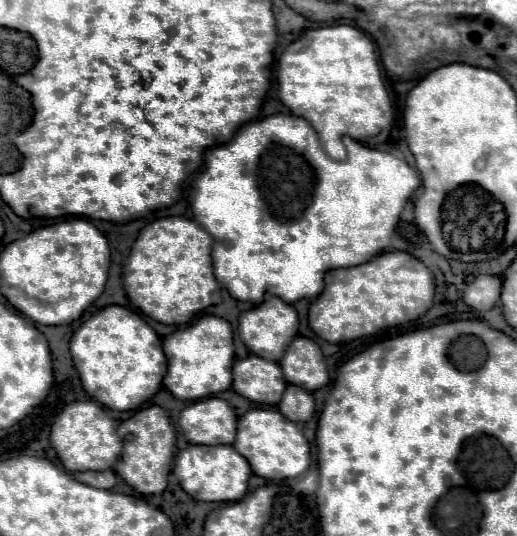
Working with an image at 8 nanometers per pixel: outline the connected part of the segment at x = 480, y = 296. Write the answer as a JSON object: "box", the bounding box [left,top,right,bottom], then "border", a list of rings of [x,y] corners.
{"box":[463,274,501,310],"border":[[[481,274],[463,292],[463,302],[475,310],[491,310],[501,296],[501,278]]]}

